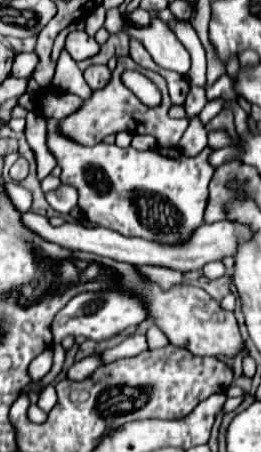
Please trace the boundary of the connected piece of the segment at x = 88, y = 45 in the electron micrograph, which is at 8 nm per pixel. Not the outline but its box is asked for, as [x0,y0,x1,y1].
[64,31,100,61]

